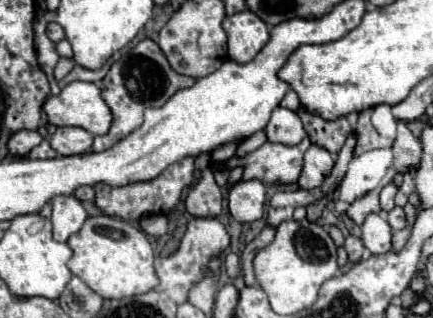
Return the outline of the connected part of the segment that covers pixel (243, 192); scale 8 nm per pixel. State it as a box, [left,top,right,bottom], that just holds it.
[229,179,265,223]

